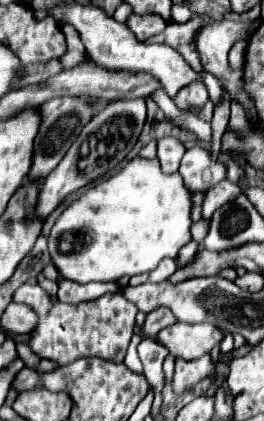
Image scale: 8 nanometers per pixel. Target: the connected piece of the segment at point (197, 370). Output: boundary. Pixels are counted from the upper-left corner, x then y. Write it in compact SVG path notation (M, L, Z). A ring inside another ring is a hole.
M204 355L196 361L184 361L184 359L176 359L176 373L174 373L174 393L176 397L192 391L194 385L198 385L202 379L206 377L214 377L216 375L216 361L210 359L210 355Z

